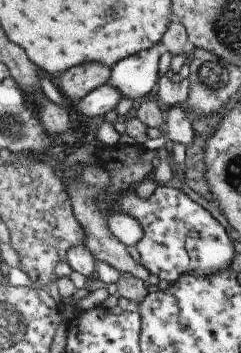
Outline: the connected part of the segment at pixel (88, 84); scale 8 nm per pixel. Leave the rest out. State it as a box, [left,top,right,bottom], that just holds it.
[54,63,110,99]

